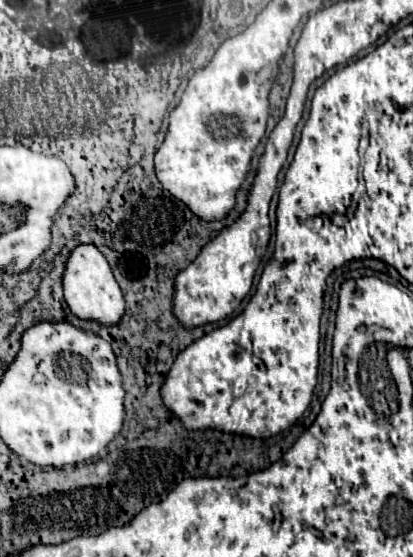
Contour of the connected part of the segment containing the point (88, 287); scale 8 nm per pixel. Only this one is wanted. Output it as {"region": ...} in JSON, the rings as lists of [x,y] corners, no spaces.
{"region":[[[92,244],[78,246],[68,258],[62,280],[64,280],[64,300],[74,316],[78,316],[80,320],[94,320],[106,328],[118,326],[122,322],[122,316],[124,316],[122,288],[118,286],[110,270],[110,264],[106,262],[106,258],[100,254],[96,246]]]}

